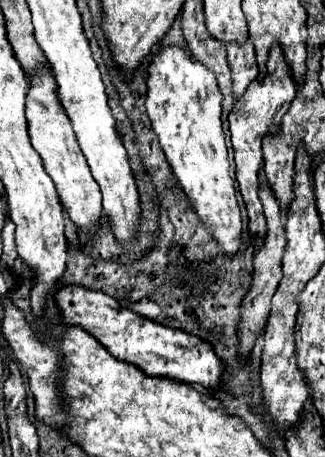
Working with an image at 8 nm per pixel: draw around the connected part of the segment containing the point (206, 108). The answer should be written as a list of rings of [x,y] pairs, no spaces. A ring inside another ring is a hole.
[[[166,47],[152,57],[146,83],[150,85],[146,99],[148,117],[180,187],[218,245],[234,255],[240,247],[242,217],[228,171],[230,163],[220,119],[224,97],[218,89],[216,75],[184,49]]]

